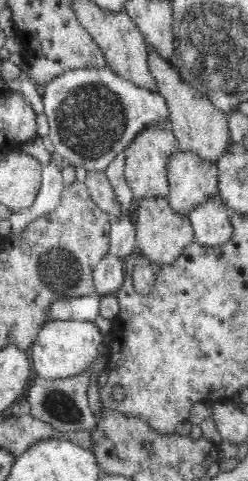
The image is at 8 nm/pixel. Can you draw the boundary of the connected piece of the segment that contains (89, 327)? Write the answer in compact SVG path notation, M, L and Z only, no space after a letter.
M47 320L28 353L39 377L48 380L75 377L90 371L91 363L100 356L99 346L103 344L103 337L92 321Z

